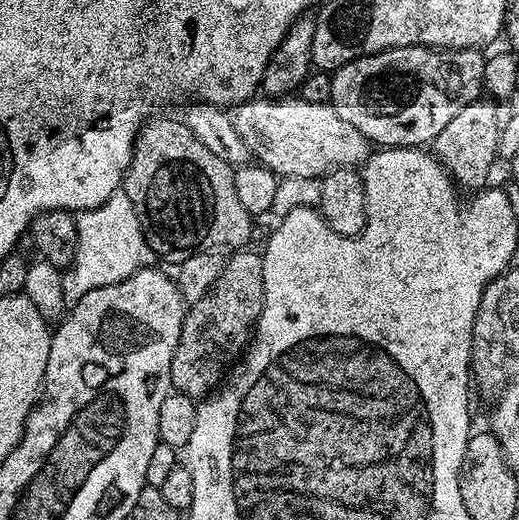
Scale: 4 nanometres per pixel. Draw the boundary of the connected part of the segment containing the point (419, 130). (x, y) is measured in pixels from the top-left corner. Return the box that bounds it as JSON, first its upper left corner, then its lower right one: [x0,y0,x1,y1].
[331,47,486,148]

